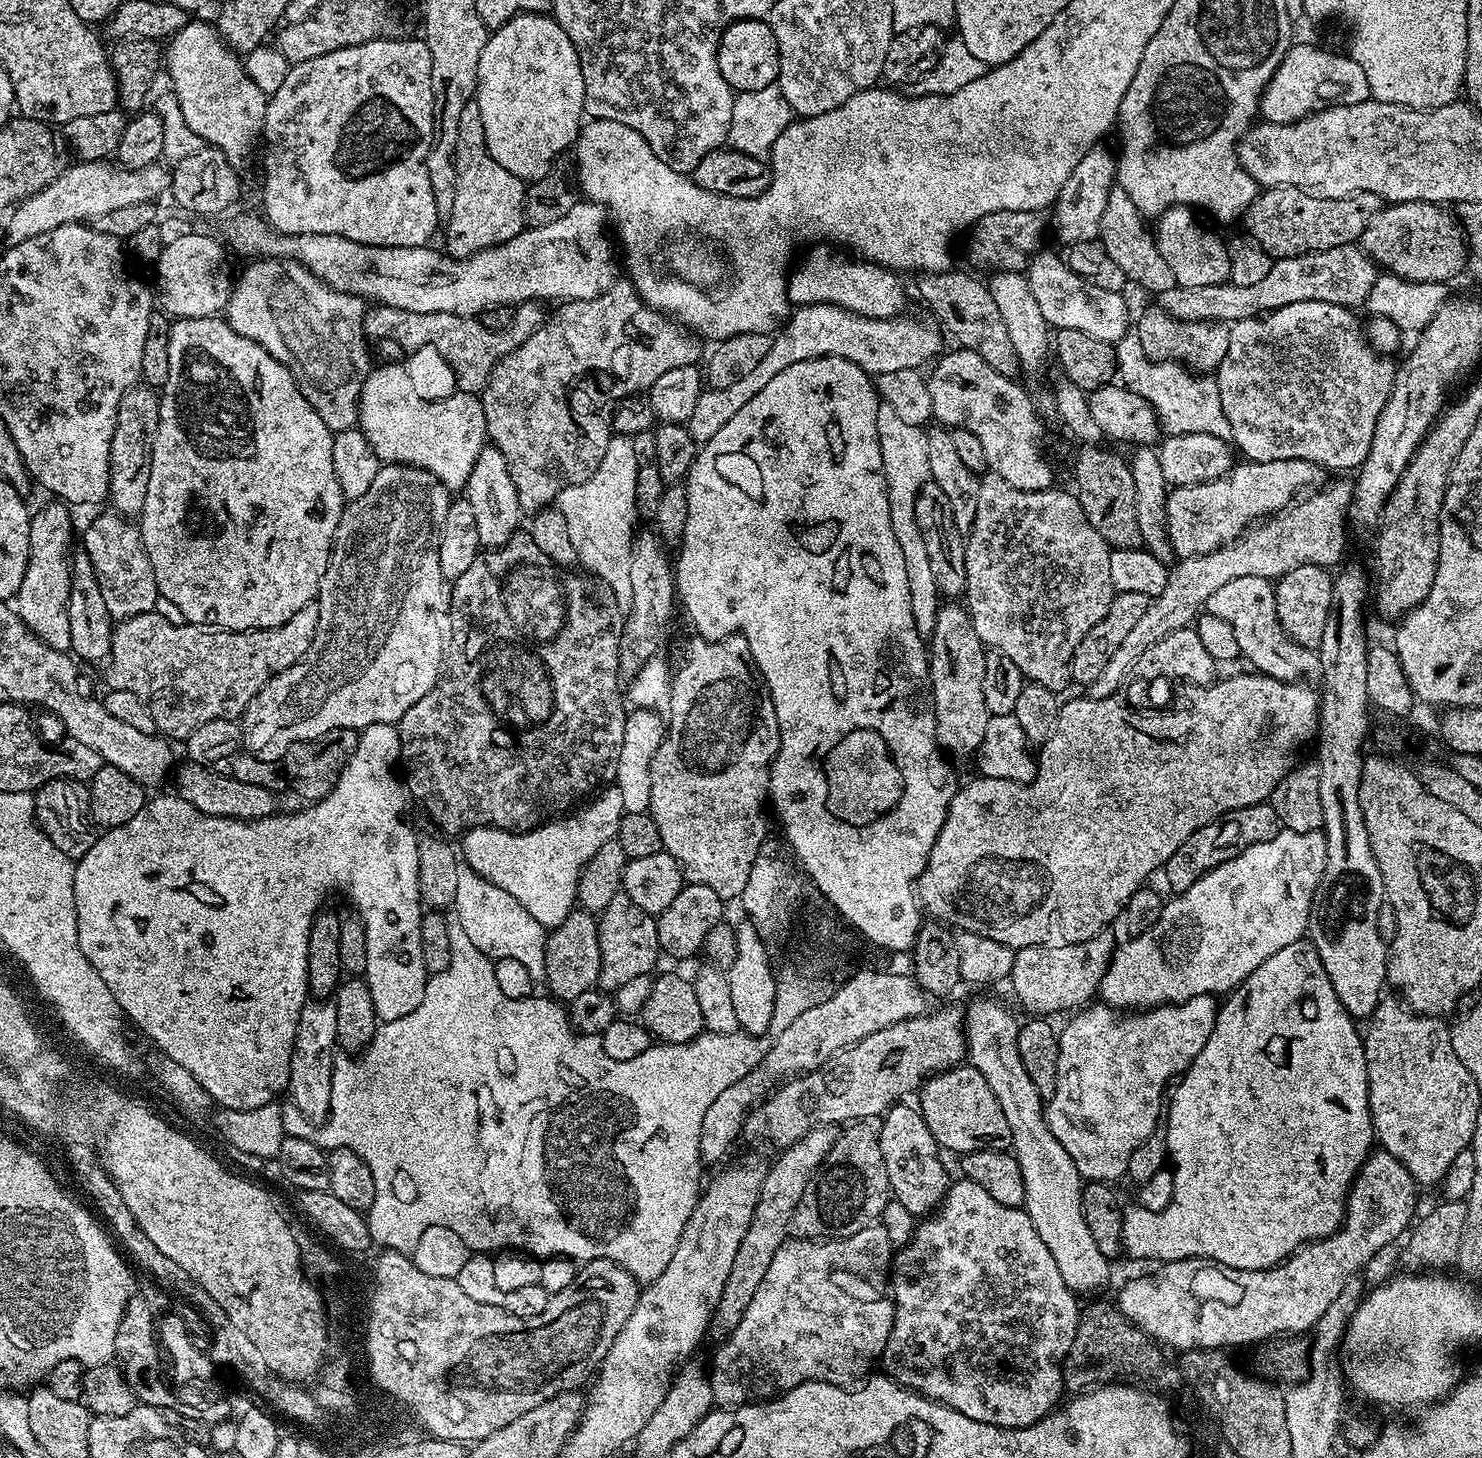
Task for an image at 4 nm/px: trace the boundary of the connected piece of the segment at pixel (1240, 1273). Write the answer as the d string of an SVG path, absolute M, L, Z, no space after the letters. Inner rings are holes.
M1383 1150L1373 1151L1352 1182L1343 1225L1333 1236L1305 1244L1273 1268L1253 1272L1237 1268L1225 1270L1221 1265L1199 1256L1169 1260L1161 1263L1153 1276L1136 1276L1126 1281L1120 1288L1120 1297L1114 1300L1115 1307L1125 1320L1165 1349L1232 1350L1235 1344L1255 1346L1285 1334L1307 1333L1329 1309L1330 1302L1337 1298L1344 1284L1357 1275L1356 1271L1366 1267L1387 1244L1394 1243L1396 1239L1399 1241L1409 1231L1414 1220L1412 1211L1416 1208L1416 1191L1416 1181L1402 1162L1398 1162L1398 1158Z

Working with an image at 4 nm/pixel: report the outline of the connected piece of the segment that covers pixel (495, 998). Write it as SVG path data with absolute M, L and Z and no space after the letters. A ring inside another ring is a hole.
M454 914L448 916L448 925L450 926L450 966L446 970L429 975L428 985L424 988L422 1002L418 1002L418 1010L406 1014L406 1018L385 1020L377 1023L374 1038L366 1045L363 1052L353 1056L348 1054L337 1055L336 1059L332 1062L328 1119L319 1125L315 1129L316 1133L314 1133L314 1139L319 1148L325 1150L349 1148L350 1150L354 1150L354 1154L358 1154L364 1159L366 1166L370 1166L370 1174L374 1174L374 1202L368 1207L366 1219L369 1226L369 1234L372 1235L373 1245L379 1246L381 1244L379 1247L389 1252L410 1254L414 1250L418 1238L422 1238L422 1230L426 1230L430 1226L446 1226L450 1230L454 1230L454 1234L458 1234L458 1238L462 1238L462 1242L466 1242L468 1249L476 1254L488 1254L493 1251L491 1248L496 1248L495 1250L523 1250L525 1253L537 1258L558 1255L568 1256L571 1260L577 1262L613 1260L615 1264L625 1268L637 1282L651 1282L654 1278L658 1278L658 1274L662 1274L662 1270L666 1270L667 1264L670 1263L670 1258L674 1258L674 1250L678 1246L678 1238L682 1238L682 1230L686 1226L686 1222L690 1218L690 1214L694 1210L696 1201L699 1200L702 1191L702 1180L700 1184L700 1171L702 1171L700 1162L700 1135L702 1134L702 1118L706 1118L706 1109L714 1103L714 1098L718 1098L718 1094L722 1094L722 1090L726 1090L726 1086L734 1086L734 1082L738 1082L738 1078L750 1074L750 1070L754 1070L760 1065L762 1058L768 1053L769 1041L763 1035L751 1036L743 1030L737 1030L731 1032L729 1036L701 1034L695 1036L690 1041L686 1041L684 1044L663 1043L657 1045L658 1048L656 1046L649 1046L644 1052L644 1058L642 1058L642 1066L648 1066L648 1070L646 1068L640 1070L640 1072L644 1072L646 1080L650 1078L650 1084L646 1086L646 1090L634 1090L632 1096L638 1096L638 1098L628 1098L628 1100L624 1098L624 1102L620 1100L620 1104L612 1104L614 1108L612 1106L604 1108L604 1104L596 1104L596 1088L588 1088L588 1058L592 1054L592 1036L590 1036L590 1042L588 1042L588 1036L577 1034L568 1020L565 1005L557 1002L555 999L549 998L547 995L544 995L544 997L539 996L539 994L533 994L527 996L525 1000L506 998L506 994L502 994L502 989L498 986L498 981L494 979L493 961L489 960L486 954L482 954L482 950L478 950L478 946L474 946L474 942L470 942L470 937L466 934L466 930L462 930L462 922L458 922L458 918ZM632 1128L652 1128L652 1132L630 1132Z

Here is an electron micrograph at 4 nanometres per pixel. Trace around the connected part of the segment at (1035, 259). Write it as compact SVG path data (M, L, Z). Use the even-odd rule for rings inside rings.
M1040 250L1027 261L1026 277L1030 293L1038 302L1042 318L1049 329L1082 330L1090 338L1098 338L1104 344L1115 345L1116 341L1129 335L1128 308L1124 305L1124 296L1118 292L1102 290L1083 280L1074 270L1070 270L1059 255Z

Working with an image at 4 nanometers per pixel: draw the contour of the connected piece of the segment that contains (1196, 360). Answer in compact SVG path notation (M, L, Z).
M1159 310L1142 313L1140 321L1137 324L1135 321L1134 334L1138 342L1142 342L1142 350L1148 359L1179 362L1197 374L1215 373L1230 346L1230 327L1225 321L1186 322Z

